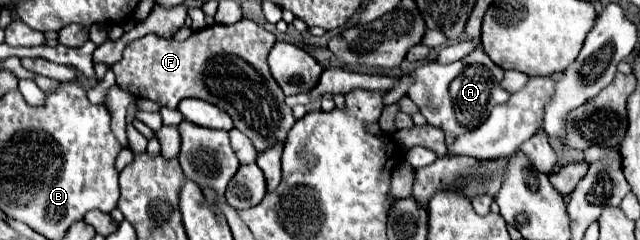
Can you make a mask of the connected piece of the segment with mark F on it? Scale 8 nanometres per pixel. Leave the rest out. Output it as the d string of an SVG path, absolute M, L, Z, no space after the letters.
M250 19L234 25L212 25L192 33L186 41L162 39L154 33L132 41L124 57L112 65L116 85L138 99L158 101L162 107L176 109L186 97L204 99L226 111L234 127L250 137L262 153L274 143L284 143L296 123L292 109L284 103L284 93L268 67L268 53L276 37Z

